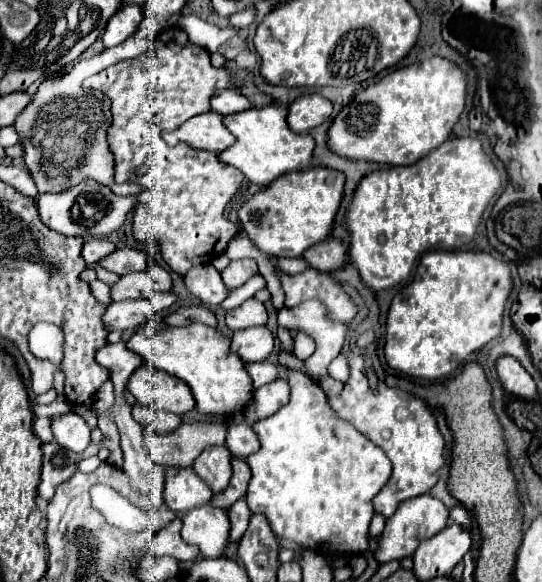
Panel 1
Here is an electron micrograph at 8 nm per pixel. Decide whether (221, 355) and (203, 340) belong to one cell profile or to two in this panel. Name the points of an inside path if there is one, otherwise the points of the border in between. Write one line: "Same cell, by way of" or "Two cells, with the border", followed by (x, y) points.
Same cell, by way of (211, 346)

